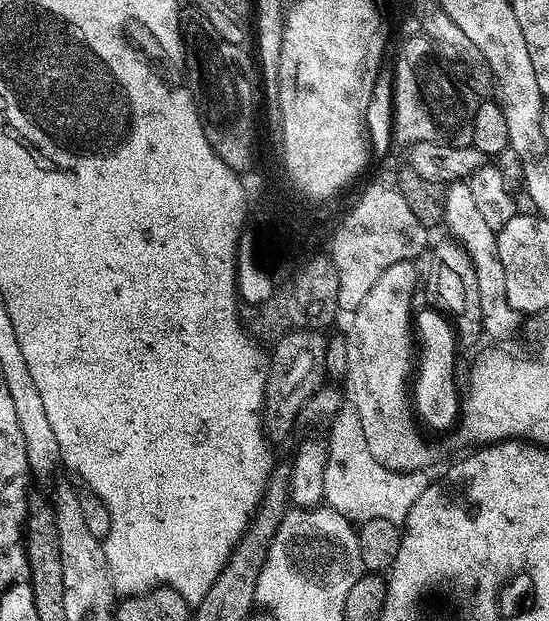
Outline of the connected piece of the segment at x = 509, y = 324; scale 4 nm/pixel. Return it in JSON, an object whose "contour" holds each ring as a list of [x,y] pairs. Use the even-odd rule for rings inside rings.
{"contour":[[[457,180],[444,191],[446,208],[443,225],[458,245],[468,254],[474,266],[474,276],[478,278],[478,304],[480,305],[480,329],[492,338],[508,338],[519,331],[522,326],[522,315],[510,308],[510,300],[506,300],[506,274],[502,272],[502,262],[498,260],[496,247],[496,231],[486,224],[486,219],[474,205],[474,196],[470,192],[467,181]]]}

